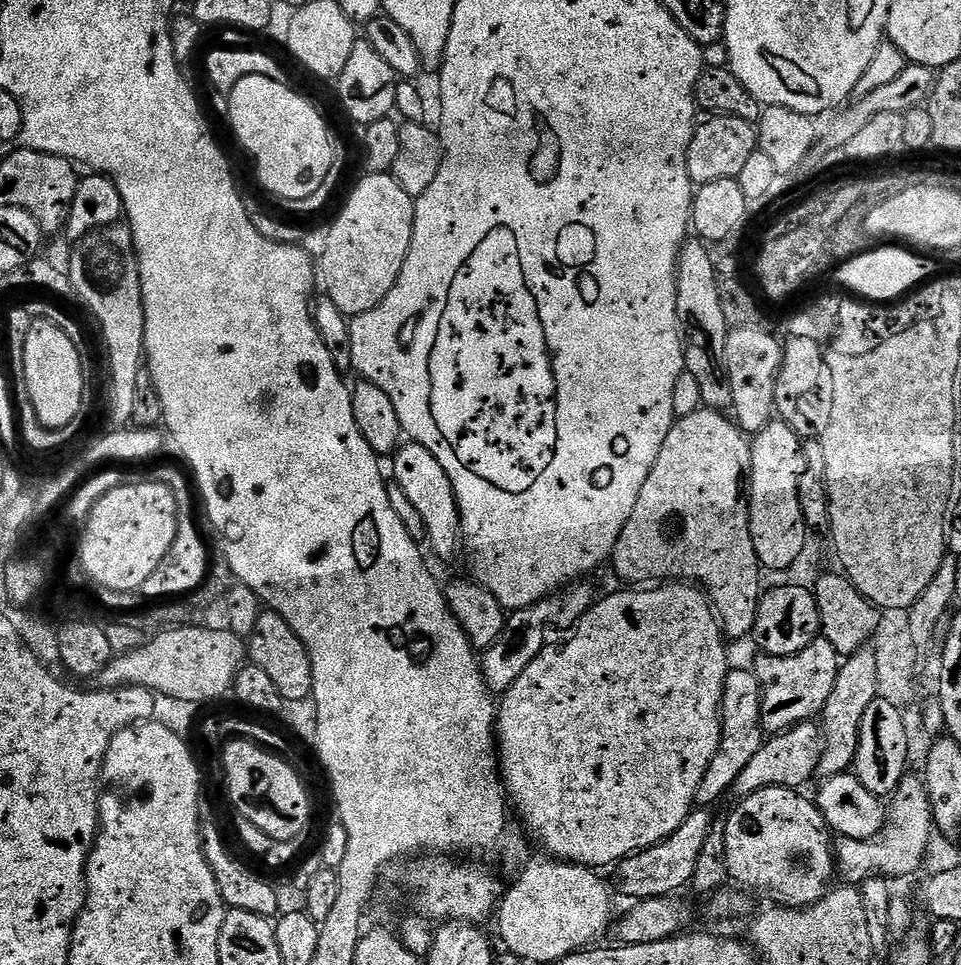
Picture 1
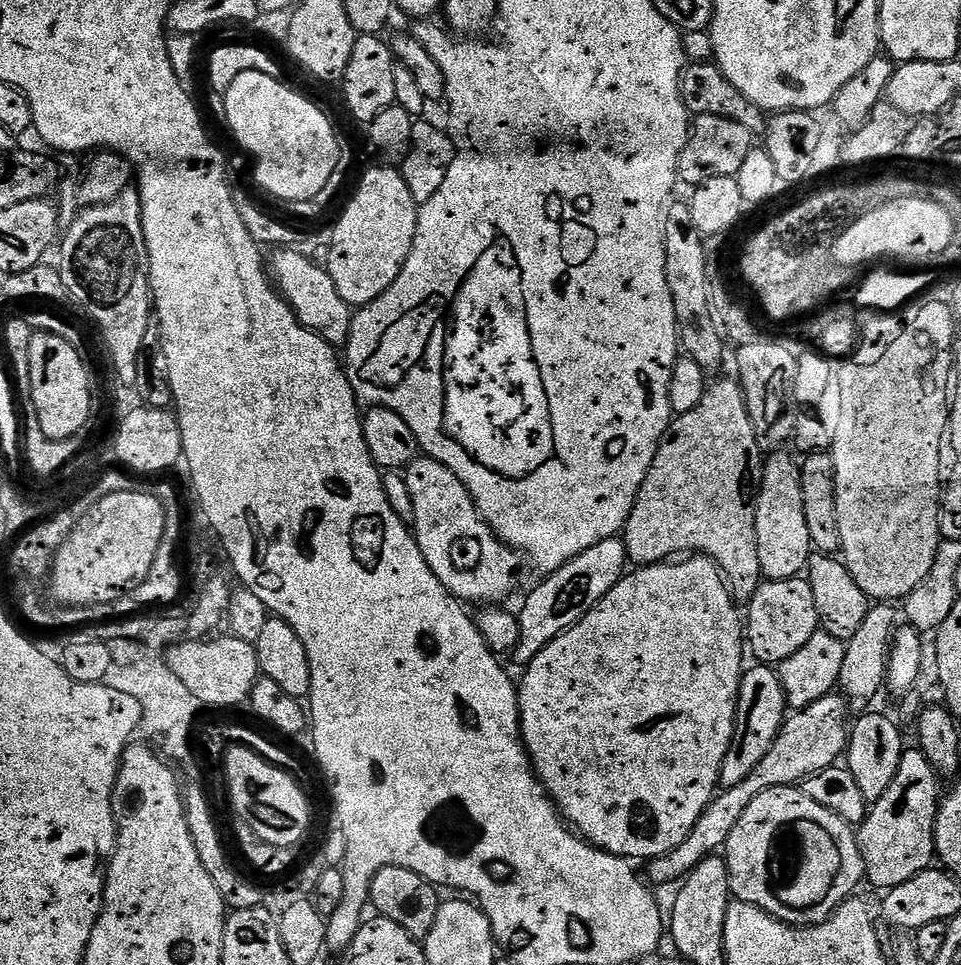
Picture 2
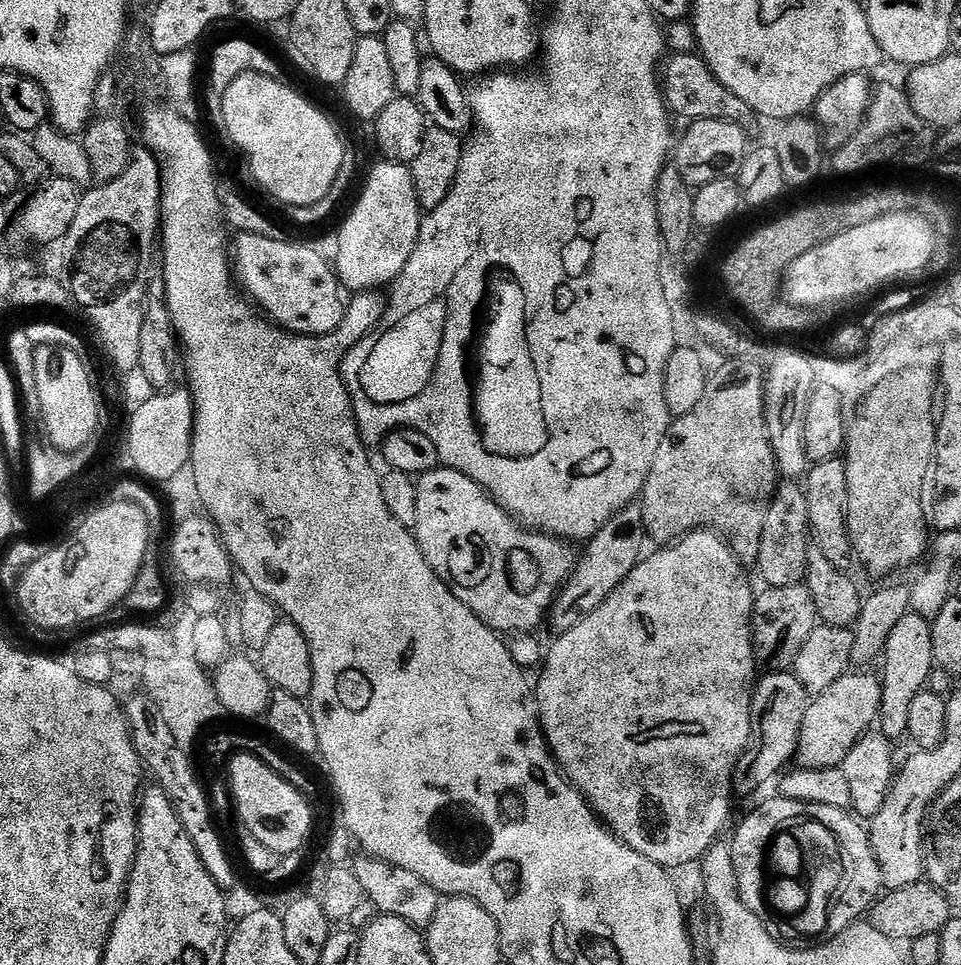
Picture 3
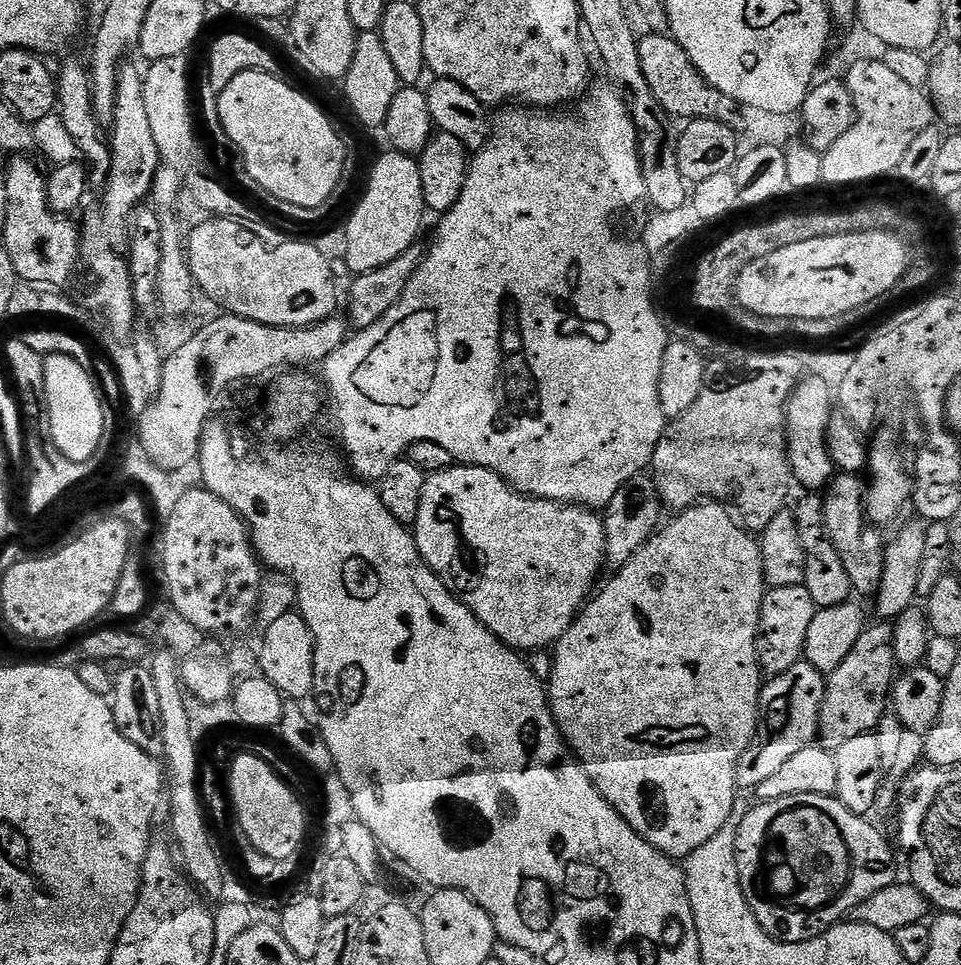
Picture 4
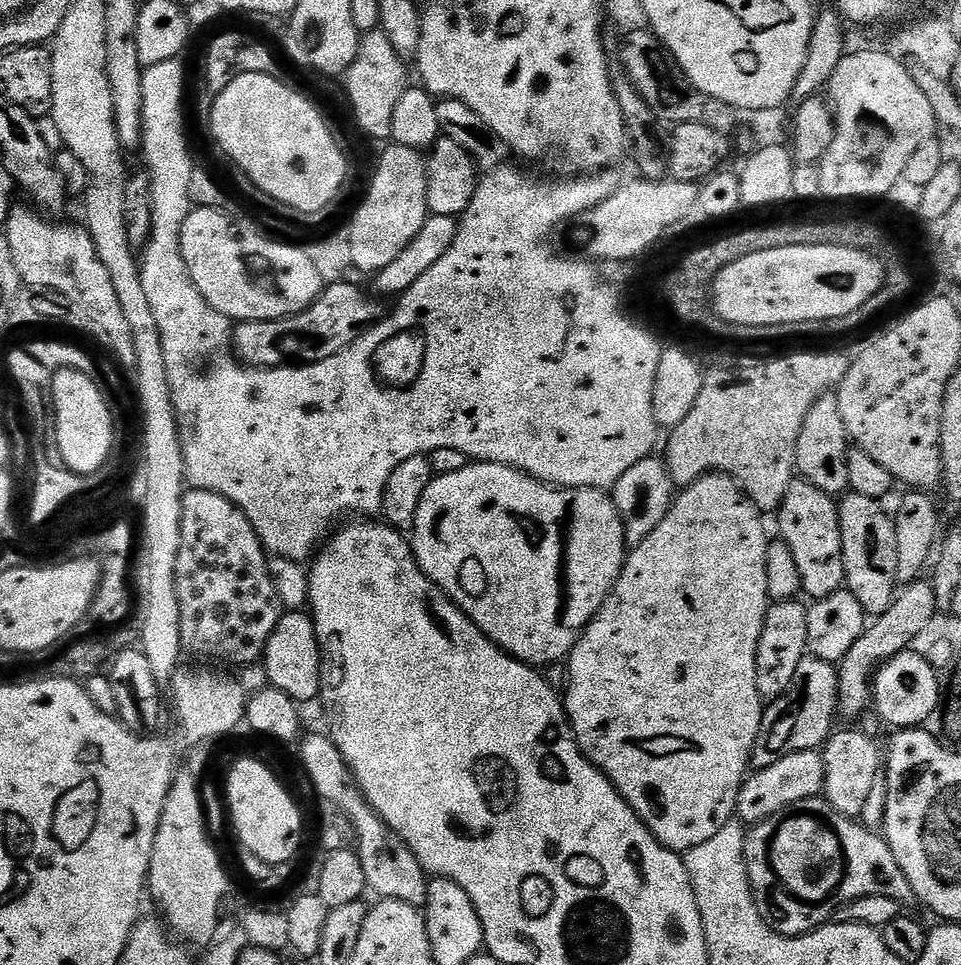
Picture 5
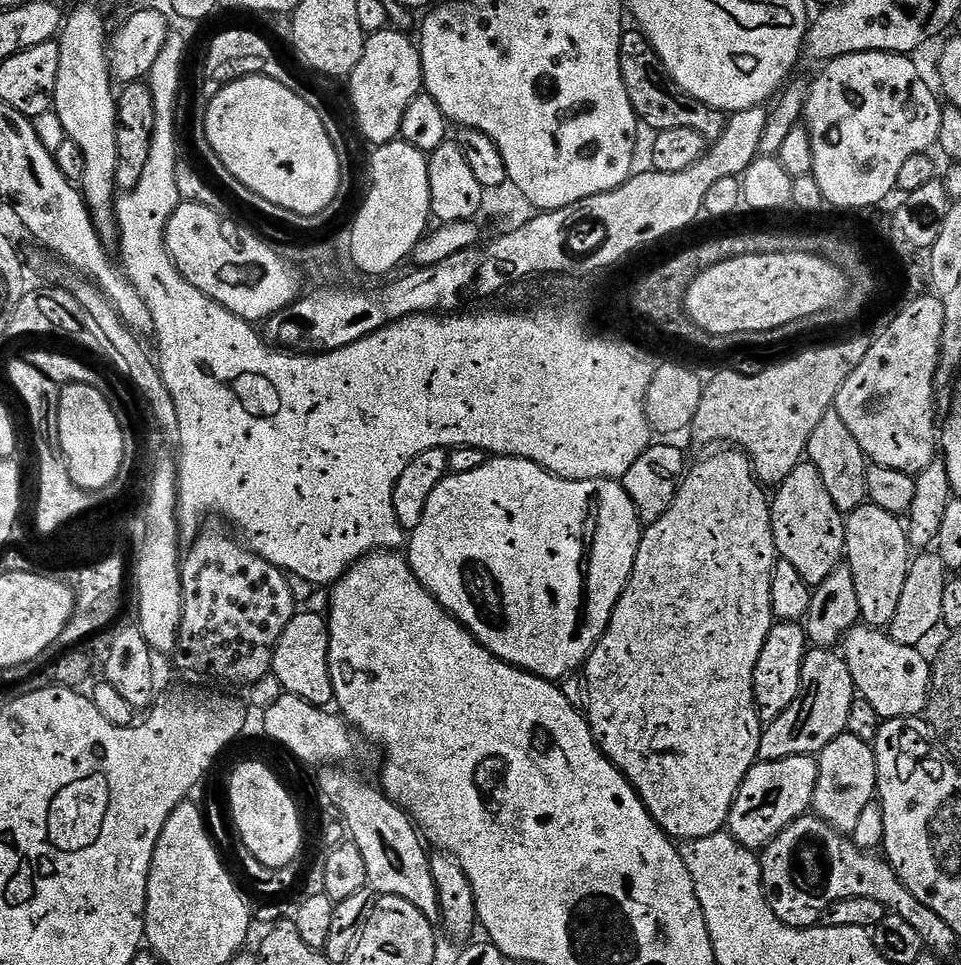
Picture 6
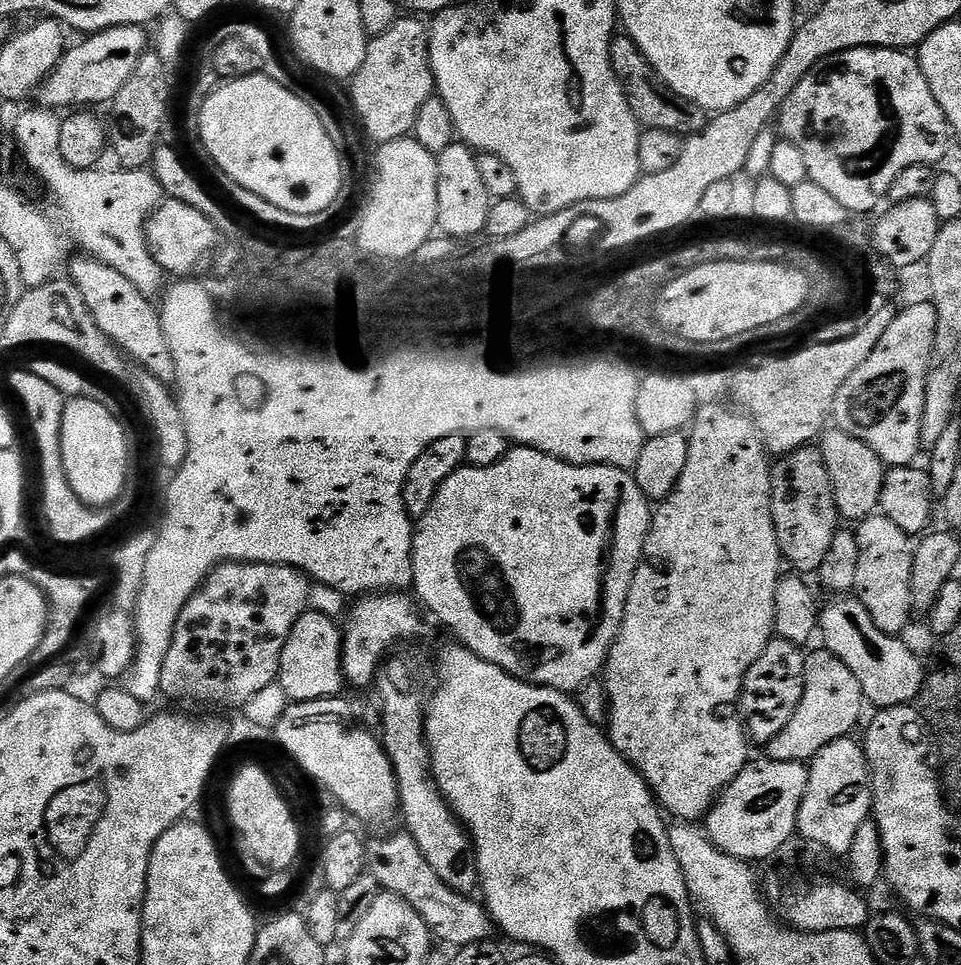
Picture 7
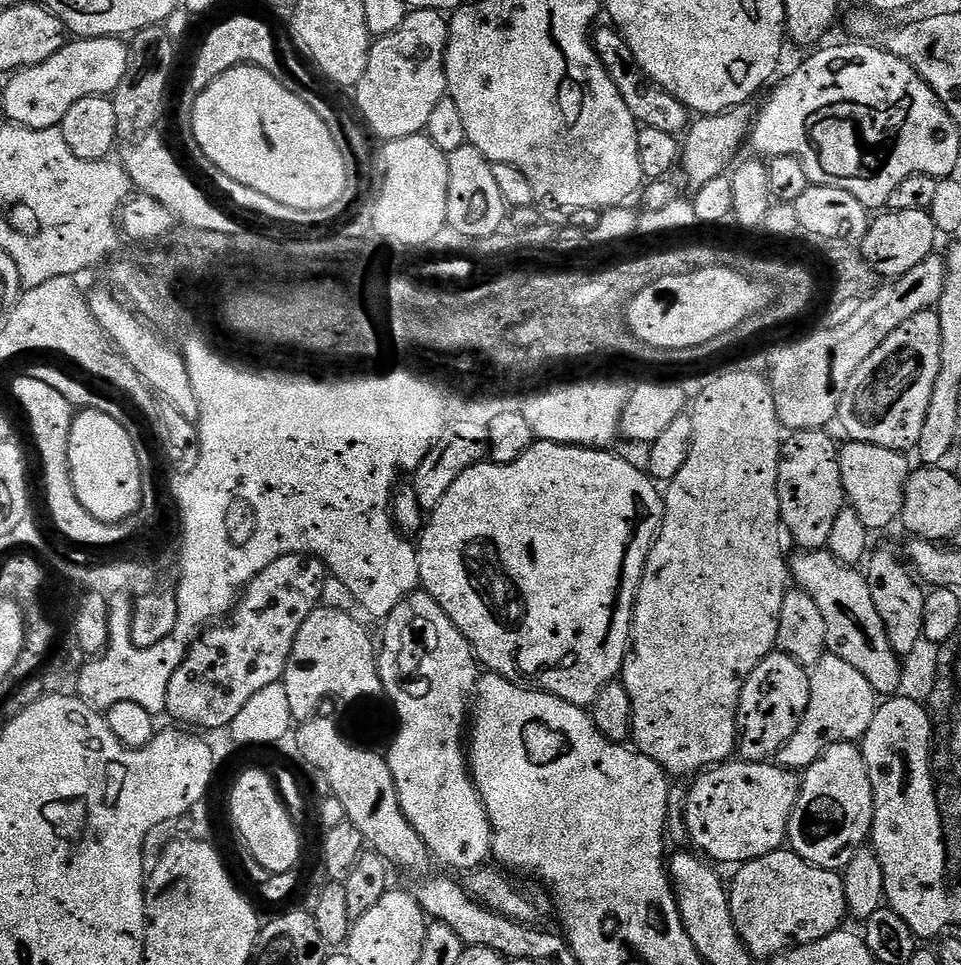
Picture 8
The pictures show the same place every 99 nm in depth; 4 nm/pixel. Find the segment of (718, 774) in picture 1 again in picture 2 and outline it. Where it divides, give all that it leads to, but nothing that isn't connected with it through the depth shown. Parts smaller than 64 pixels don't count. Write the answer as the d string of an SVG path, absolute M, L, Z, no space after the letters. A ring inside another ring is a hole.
M772 666L749 667L740 679L740 693L736 703L736 733L732 744L728 747L726 758L720 771L721 789L738 786L750 775L750 770L766 758L770 746L774 746L774 738L784 725L786 713L789 711L788 700L784 697L779 671Z

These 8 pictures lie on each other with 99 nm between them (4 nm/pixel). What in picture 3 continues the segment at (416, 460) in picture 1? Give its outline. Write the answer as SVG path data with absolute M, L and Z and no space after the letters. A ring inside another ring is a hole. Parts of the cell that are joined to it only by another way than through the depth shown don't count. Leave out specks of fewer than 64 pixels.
M431 468L429 472L419 473L416 480L416 489L418 490L418 518L414 525L414 535L418 546L422 550L422 554L426 558L426 562L430 562L430 566L439 574L448 584L451 590L459 600L466 606L470 606L470 610L474 610L474 614L486 626L490 626L496 632L501 634L528 634L543 622L544 616L549 615L550 605L556 599L556 593L560 591L562 585L571 576L573 568L576 566L578 559L577 553L572 553L573 545L569 541L559 536L549 536L548 533L539 531L535 528L526 528L520 521L515 520L504 508L500 507L491 496L485 492L482 486L478 486L478 482L474 482L466 474L462 474L453 468Z

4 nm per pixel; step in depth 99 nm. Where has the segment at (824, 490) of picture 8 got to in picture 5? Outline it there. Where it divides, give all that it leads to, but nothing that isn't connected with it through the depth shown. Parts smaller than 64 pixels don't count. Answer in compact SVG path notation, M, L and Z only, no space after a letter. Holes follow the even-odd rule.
M803 478L793 480L790 490L786 490L786 498L780 503L778 511L775 513L774 519L780 527L778 532L779 539L783 540L786 546L790 546L790 552L794 554L794 562L798 565L798 578L802 578L802 592L806 597L809 596L809 601L815 602L822 598L830 598L830 594L841 591L845 587L844 579L846 578L846 562L842 558L842 530L840 529L840 509L837 501L833 497L828 496L822 490L818 490L818 486L814 486L810 482L806 482Z

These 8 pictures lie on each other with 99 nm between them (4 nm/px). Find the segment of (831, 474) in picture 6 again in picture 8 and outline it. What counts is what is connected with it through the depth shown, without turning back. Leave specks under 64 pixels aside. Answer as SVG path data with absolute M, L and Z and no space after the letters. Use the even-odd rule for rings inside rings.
M857 440L841 443L838 451L838 466L842 474L844 494L858 518L862 518L862 522L870 530L888 528L892 523L895 525L900 519L904 501L904 487L910 471L907 460L909 457L902 452Z

